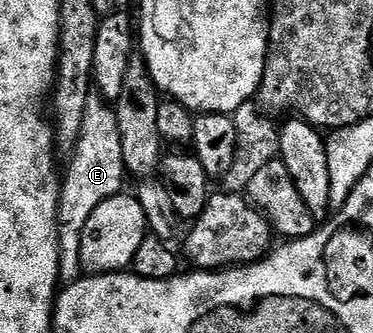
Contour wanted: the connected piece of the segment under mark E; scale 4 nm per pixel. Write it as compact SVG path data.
M91 91L85 102L85 118L81 126L79 143L73 149L75 157L61 180L59 190L59 279L64 285L72 284L84 275L81 266L81 230L89 222L93 210L109 198L124 191L123 151L121 150L121 130L117 126L114 107Z

